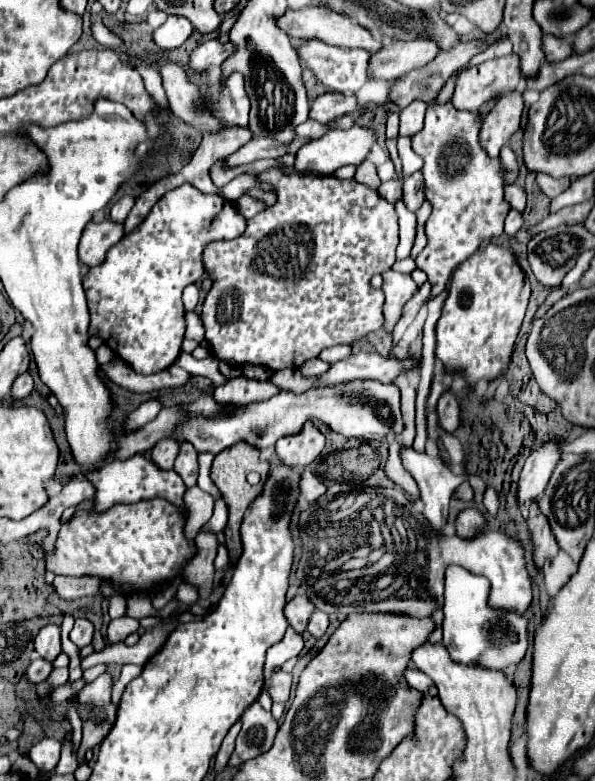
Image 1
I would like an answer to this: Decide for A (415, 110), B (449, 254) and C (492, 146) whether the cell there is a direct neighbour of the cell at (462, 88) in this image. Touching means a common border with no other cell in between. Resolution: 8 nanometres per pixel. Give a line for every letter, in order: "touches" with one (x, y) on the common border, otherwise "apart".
A: apart
B: touches (461, 110)
C: touches (507, 92)

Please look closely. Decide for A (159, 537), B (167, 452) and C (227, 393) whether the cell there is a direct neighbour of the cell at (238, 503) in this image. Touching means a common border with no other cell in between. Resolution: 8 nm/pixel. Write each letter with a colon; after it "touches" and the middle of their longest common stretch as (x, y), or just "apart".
A: apart
B: apart
C: apart

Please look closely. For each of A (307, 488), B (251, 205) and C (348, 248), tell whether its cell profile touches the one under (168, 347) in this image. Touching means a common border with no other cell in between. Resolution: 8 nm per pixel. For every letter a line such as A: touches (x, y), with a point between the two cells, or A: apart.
A: apart
B: touches (238, 211)
C: touches (219, 240)

